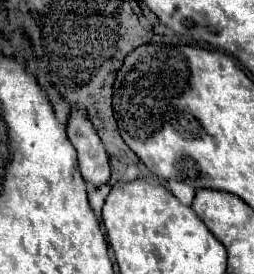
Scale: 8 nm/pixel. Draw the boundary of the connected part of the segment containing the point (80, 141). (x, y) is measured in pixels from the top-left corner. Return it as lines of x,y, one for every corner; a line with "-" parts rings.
73,106
69,124
67,124
67,136
71,144
75,146
79,154
79,170
87,182
93,186
103,186
109,180
109,156
103,148
103,142
93,128
91,120
87,118
87,112
83,106

